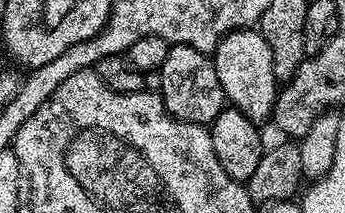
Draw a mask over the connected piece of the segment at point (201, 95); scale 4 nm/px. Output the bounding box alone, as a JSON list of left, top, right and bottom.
[158,45,226,126]

